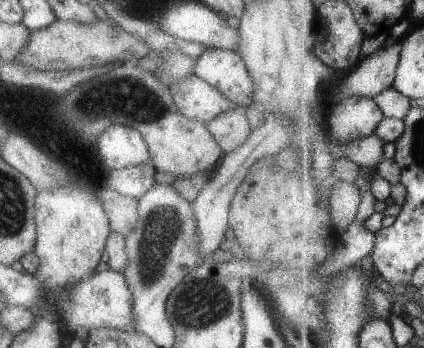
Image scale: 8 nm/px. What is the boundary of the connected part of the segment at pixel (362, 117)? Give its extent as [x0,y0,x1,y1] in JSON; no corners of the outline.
[326,98,383,140]

